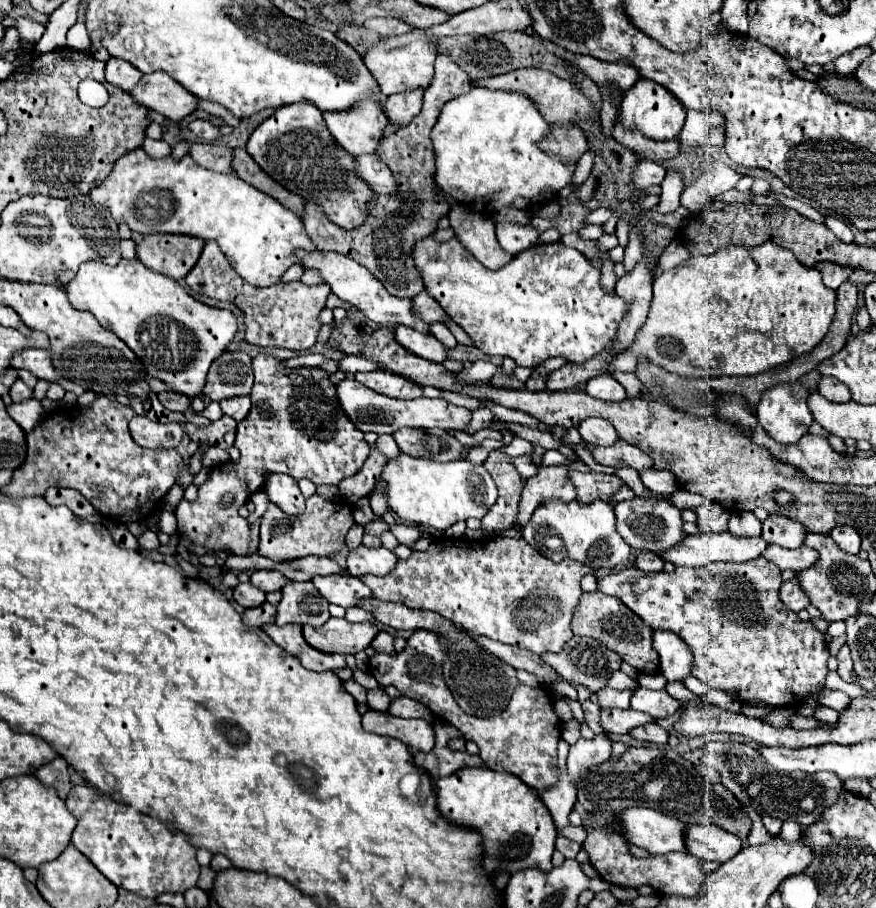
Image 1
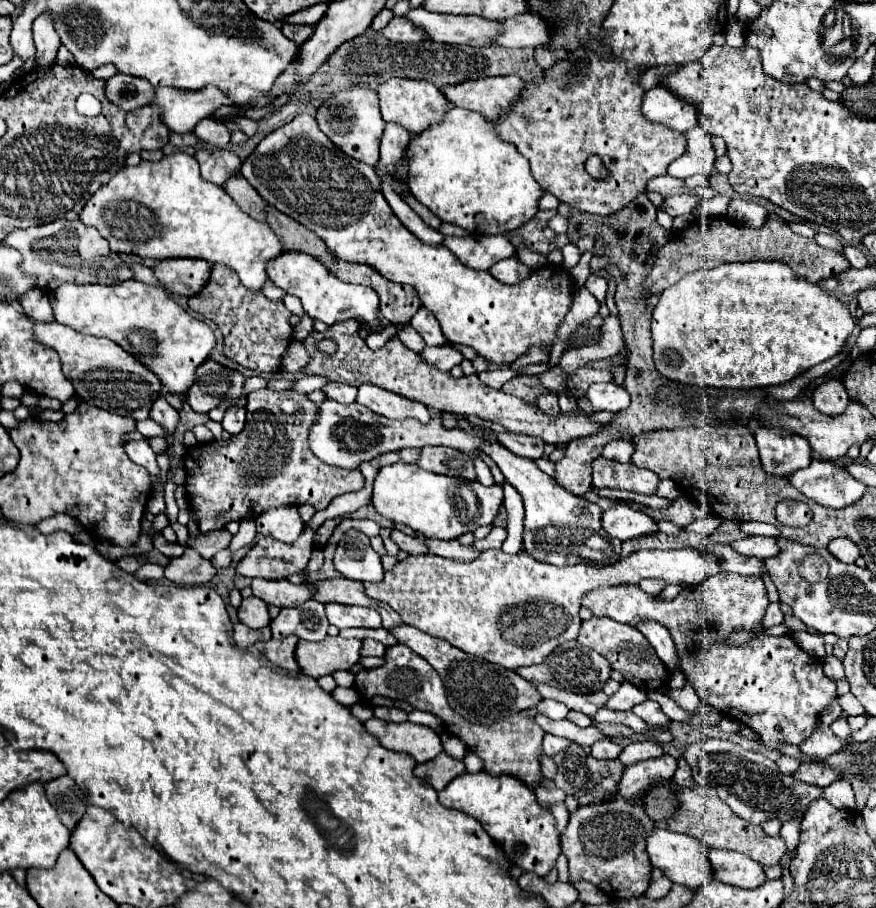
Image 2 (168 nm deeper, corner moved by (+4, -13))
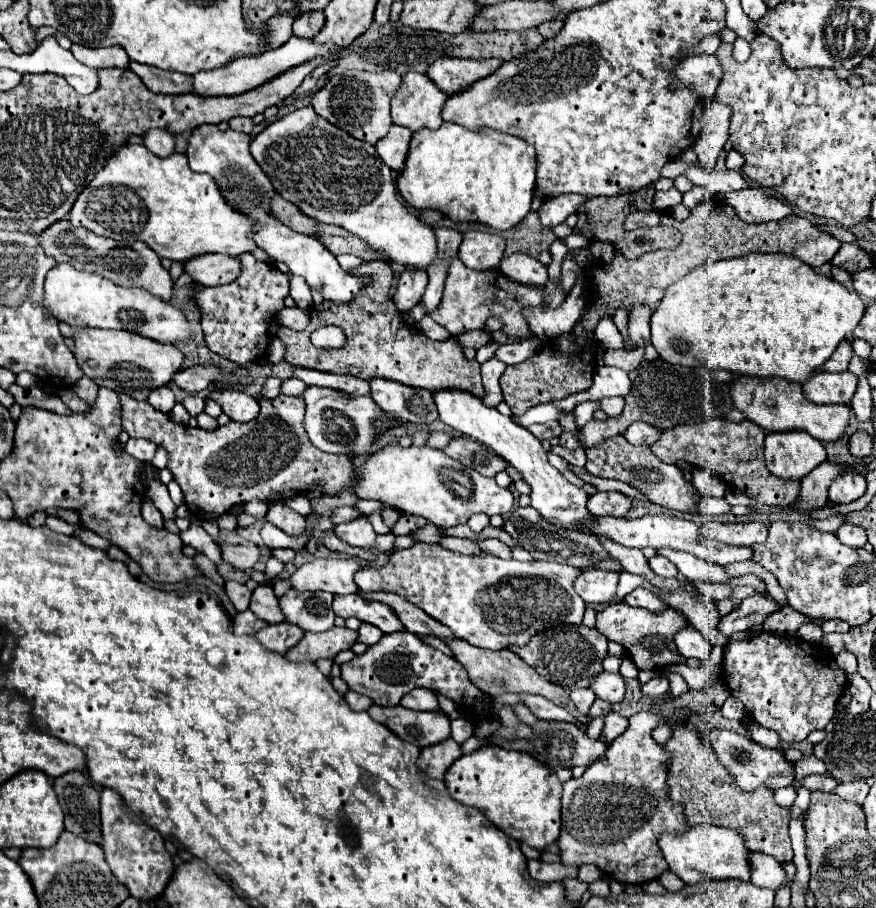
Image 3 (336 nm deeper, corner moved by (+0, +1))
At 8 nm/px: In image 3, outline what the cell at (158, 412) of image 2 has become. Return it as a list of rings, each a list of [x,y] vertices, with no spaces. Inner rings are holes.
[[[159,386],[155,390],[151,390],[147,402],[159,410],[159,412],[171,412],[171,408],[175,406],[175,396],[173,396],[173,390],[169,386]]]

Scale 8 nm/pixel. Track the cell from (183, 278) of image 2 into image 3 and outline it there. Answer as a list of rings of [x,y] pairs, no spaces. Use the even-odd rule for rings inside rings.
[[[203,254],[189,264],[183,264],[185,272],[201,286],[221,286],[233,282],[241,274],[241,260],[225,254]]]

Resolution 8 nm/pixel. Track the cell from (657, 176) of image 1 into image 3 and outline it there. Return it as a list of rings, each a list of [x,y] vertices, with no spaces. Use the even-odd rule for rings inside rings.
[[[695,166],[695,168],[687,170],[685,176],[693,184],[701,184],[701,186],[709,188],[713,194],[723,194],[723,192],[735,192],[735,190],[749,188],[749,184],[745,182],[745,178],[737,170],[717,172],[717,170],[703,170],[703,168]]]

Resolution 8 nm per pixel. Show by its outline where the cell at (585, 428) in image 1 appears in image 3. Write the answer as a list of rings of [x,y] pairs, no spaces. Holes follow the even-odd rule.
[[[635,422],[635,424],[631,424],[625,432],[623,432],[623,436],[631,442],[631,444],[655,444],[657,440],[659,440],[659,436],[661,436],[661,428],[657,428],[657,426],[653,426],[653,424],[645,424],[645,422]]]

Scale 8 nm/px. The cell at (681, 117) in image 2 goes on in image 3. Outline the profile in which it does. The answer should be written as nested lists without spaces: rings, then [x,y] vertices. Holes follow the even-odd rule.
[[[715,54],[689,56],[675,70],[675,78],[687,84],[689,88],[693,88],[701,100],[713,98],[721,82],[721,76],[723,76],[723,70]]]

